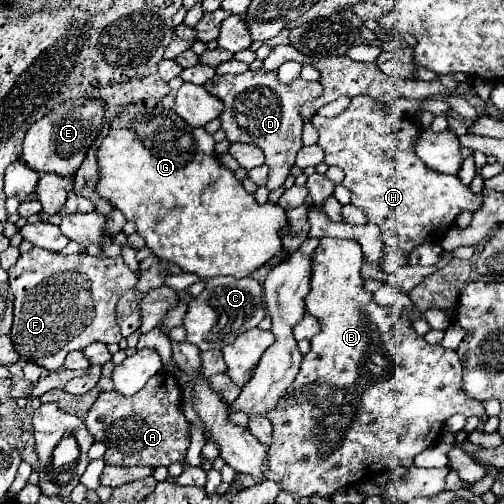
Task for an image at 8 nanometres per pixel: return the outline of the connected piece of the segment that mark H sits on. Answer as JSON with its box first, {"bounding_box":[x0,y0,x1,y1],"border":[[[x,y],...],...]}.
{"bounding_box":[311,96,481,274],"border":[[[355,96],[349,108],[335,116],[313,116],[311,122],[319,132],[319,146],[325,150],[325,162],[345,172],[343,186],[351,190],[351,204],[367,210],[371,222],[381,228],[385,274],[397,272],[407,264],[413,248],[431,242],[439,244],[463,210],[479,210],[481,194],[473,194],[457,176],[441,174],[427,168],[415,154],[415,142],[421,134],[415,116],[393,114],[373,98]]]}

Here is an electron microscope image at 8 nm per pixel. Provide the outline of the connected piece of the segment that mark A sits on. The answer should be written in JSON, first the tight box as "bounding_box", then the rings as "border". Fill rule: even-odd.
{"bounding_box":[85,372,191,466],"border":[[[159,372],[147,380],[143,390],[133,396],[123,396],[119,392],[101,392],[85,418],[87,430],[93,434],[95,442],[105,442],[105,464],[107,466],[171,466],[185,462],[185,452],[191,444],[191,424],[181,412],[181,388],[171,372]]]}

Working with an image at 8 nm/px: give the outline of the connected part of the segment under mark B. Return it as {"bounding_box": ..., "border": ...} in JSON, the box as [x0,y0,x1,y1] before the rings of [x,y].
{"bounding_box":[267,238,487,498],"border":[[[321,238],[321,244],[317,246],[317,250],[313,252],[313,272],[311,272],[311,292],[305,298],[305,306],[307,312],[317,316],[321,322],[321,332],[311,340],[311,350],[309,354],[303,358],[301,368],[297,378],[293,380],[293,384],[285,390],[285,396],[281,398],[279,406],[269,414],[269,420],[273,424],[273,444],[267,450],[269,454],[269,472],[267,478],[275,480],[281,484],[283,490],[291,490],[297,492],[299,496],[311,496],[311,494],[319,494],[323,498],[329,498],[337,488],[345,488],[345,486],[358,485],[362,482],[367,474],[379,474],[383,470],[391,470],[397,466],[413,466],[413,458],[427,450],[429,446],[435,444],[435,440],[439,438],[439,432],[443,428],[443,422],[453,416],[453,414],[463,414],[463,416],[471,416],[477,414],[483,422],[487,420],[485,414],[485,406],[473,398],[469,398],[463,388],[461,388],[461,362],[459,356],[455,354],[455,350],[443,350],[439,344],[427,344],[415,330],[411,324],[411,318],[405,312],[399,312],[395,308],[387,308],[387,306],[377,306],[371,298],[369,292],[365,292],[363,288],[363,280],[359,276],[361,270],[361,246],[357,242],[351,240],[341,240],[341,238]]]}

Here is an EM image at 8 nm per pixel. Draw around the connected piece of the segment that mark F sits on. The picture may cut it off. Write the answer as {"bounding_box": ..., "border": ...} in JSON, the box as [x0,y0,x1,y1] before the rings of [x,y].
{"bounding_box":[9,248,137,370],"border":[[[31,248],[31,252],[21,254],[17,264],[9,270],[9,286],[15,296],[11,340],[19,358],[47,370],[59,370],[65,356],[73,350],[83,350],[91,342],[119,342],[121,330],[117,326],[117,302],[137,282],[137,274],[127,268],[123,258],[93,258],[85,252],[63,256],[59,252],[49,252],[43,248]]]}

